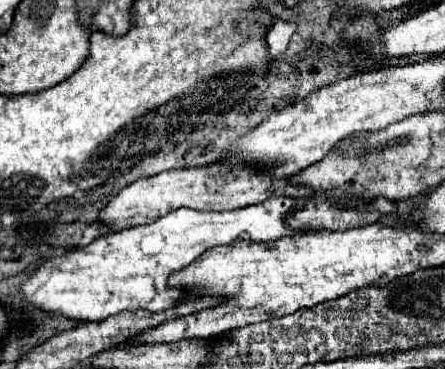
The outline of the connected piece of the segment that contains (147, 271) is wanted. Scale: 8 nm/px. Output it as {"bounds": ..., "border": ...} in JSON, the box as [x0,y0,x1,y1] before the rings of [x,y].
{"bounds":[23,197,307,321],"border":[[[269,197],[263,203],[257,205],[247,205],[241,209],[233,211],[195,211],[195,209],[175,209],[163,217],[159,217],[155,223],[149,225],[139,225],[131,229],[123,229],[117,233],[109,233],[105,237],[95,239],[87,247],[77,247],[61,257],[47,259],[39,271],[35,271],[33,277],[29,277],[23,285],[23,297],[33,305],[49,313],[59,313],[69,319],[77,321],[103,321],[111,315],[117,315],[121,311],[137,311],[137,309],[147,309],[147,311],[165,311],[171,309],[173,305],[179,305],[187,301],[187,293],[179,287],[169,287],[167,279],[187,267],[195,257],[205,253],[211,247],[217,245],[231,245],[237,239],[251,237],[253,241],[273,241],[285,235],[293,235],[293,227],[285,223],[285,217],[293,209],[303,209],[307,201],[305,199],[293,199],[293,197]]]}

